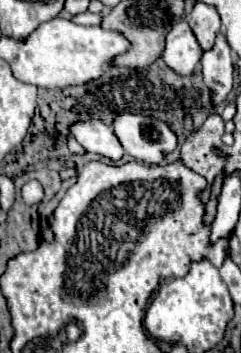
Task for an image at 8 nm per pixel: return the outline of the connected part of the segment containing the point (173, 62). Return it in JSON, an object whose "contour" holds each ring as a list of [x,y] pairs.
{"contour":[[[180,20],[178,24],[174,24],[174,28],[166,36],[166,48],[162,54],[166,66],[180,76],[188,76],[196,70],[200,56],[202,56],[202,50],[188,22]]]}

